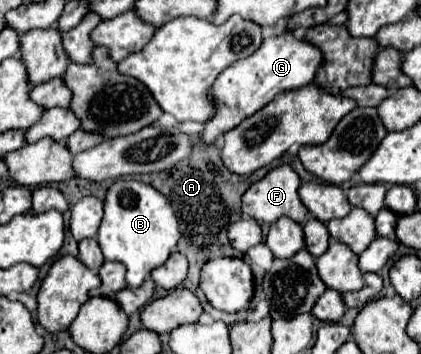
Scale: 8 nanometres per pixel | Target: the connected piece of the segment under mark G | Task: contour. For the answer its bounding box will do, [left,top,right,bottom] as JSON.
[201,33,321,145]

